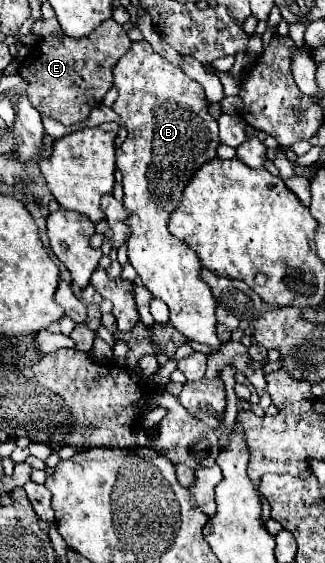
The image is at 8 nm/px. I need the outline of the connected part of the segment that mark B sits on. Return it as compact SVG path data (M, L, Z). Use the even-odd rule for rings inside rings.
M134 42L132 48L118 60L114 68L114 86L118 88L118 100L112 110L120 116L122 124L128 130L128 138L116 150L116 166L122 172L124 184L124 208L128 218L124 224L130 228L128 238L128 260L138 272L142 284L160 300L164 300L170 308L170 322L176 326L186 338L196 340L200 344L208 344L214 350L220 348L220 340L214 332L216 328L216 300L210 292L210 286L200 278L200 258L196 252L174 238L168 230L170 214L182 200L182 190L188 180L196 174L200 166L216 158L216 148L220 144L218 138L218 122L208 114L208 102L204 88L190 80L178 66L164 60L160 54L152 50L148 42Z

